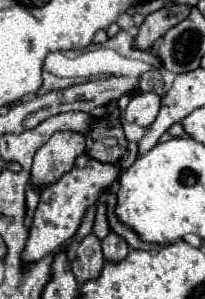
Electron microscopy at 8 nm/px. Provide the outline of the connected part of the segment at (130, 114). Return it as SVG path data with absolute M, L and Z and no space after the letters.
M138 93L132 97L124 111L124 119L128 123L136 123L140 127L148 127L160 111L160 97L154 93Z

